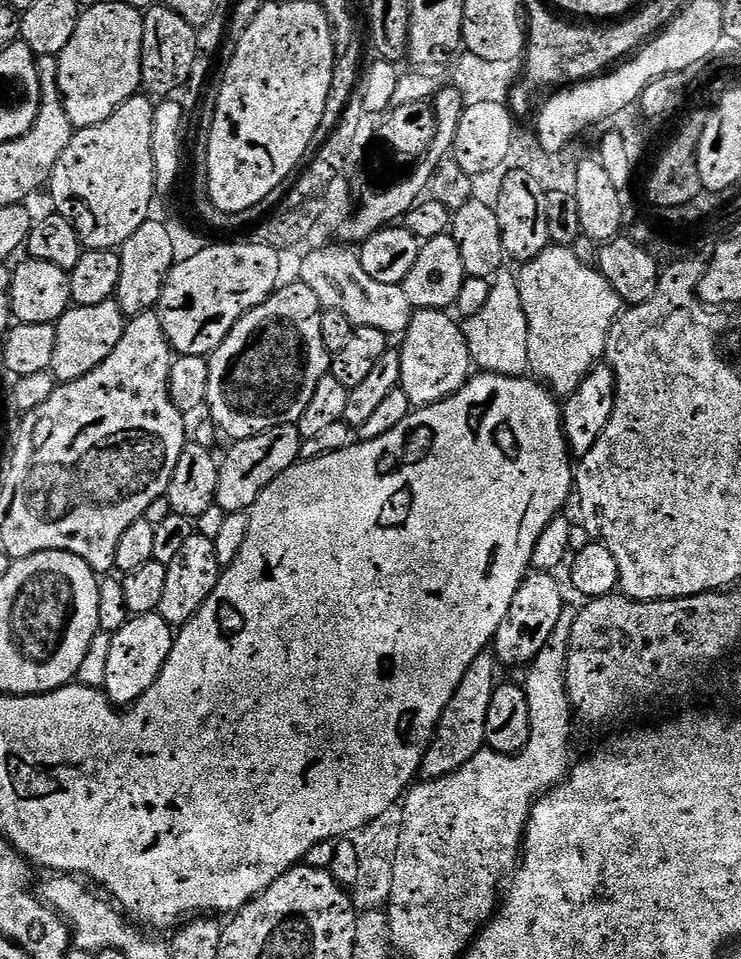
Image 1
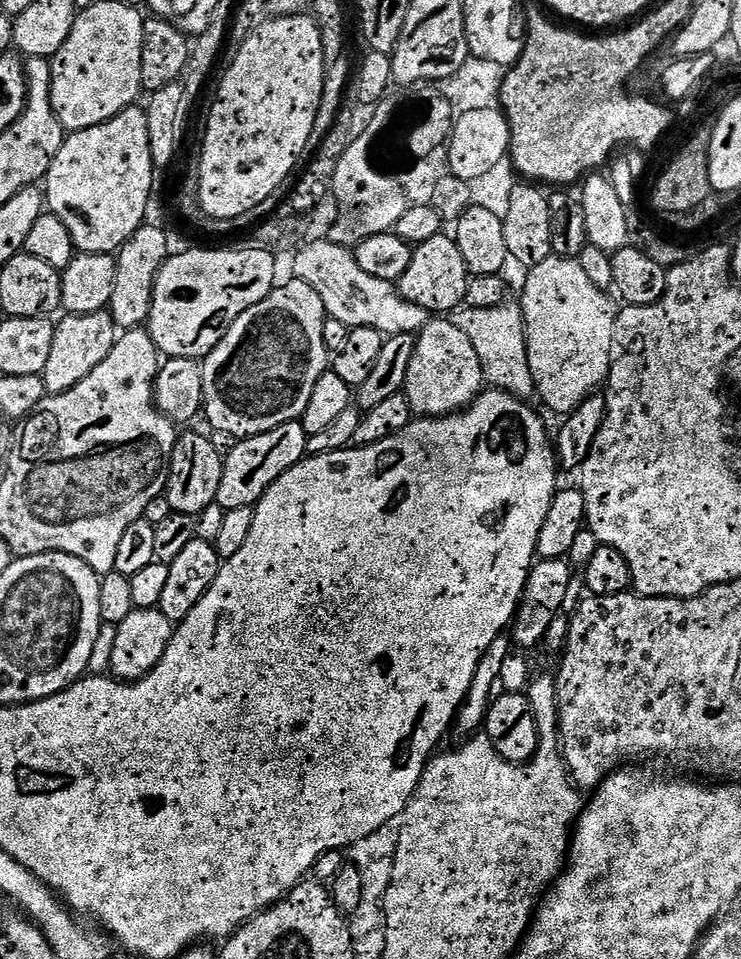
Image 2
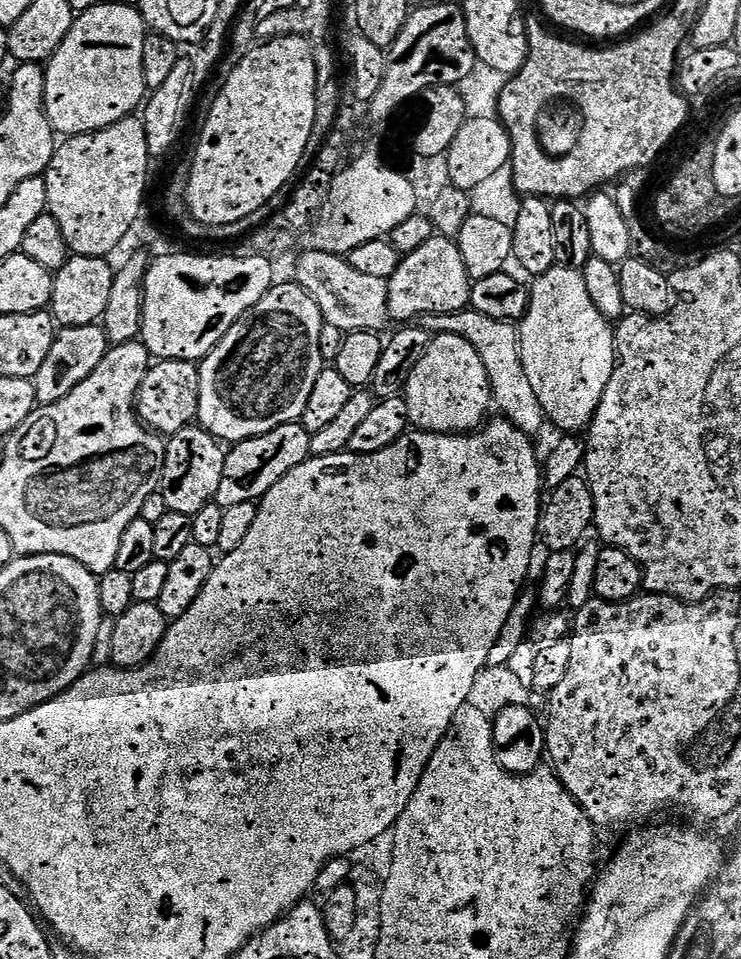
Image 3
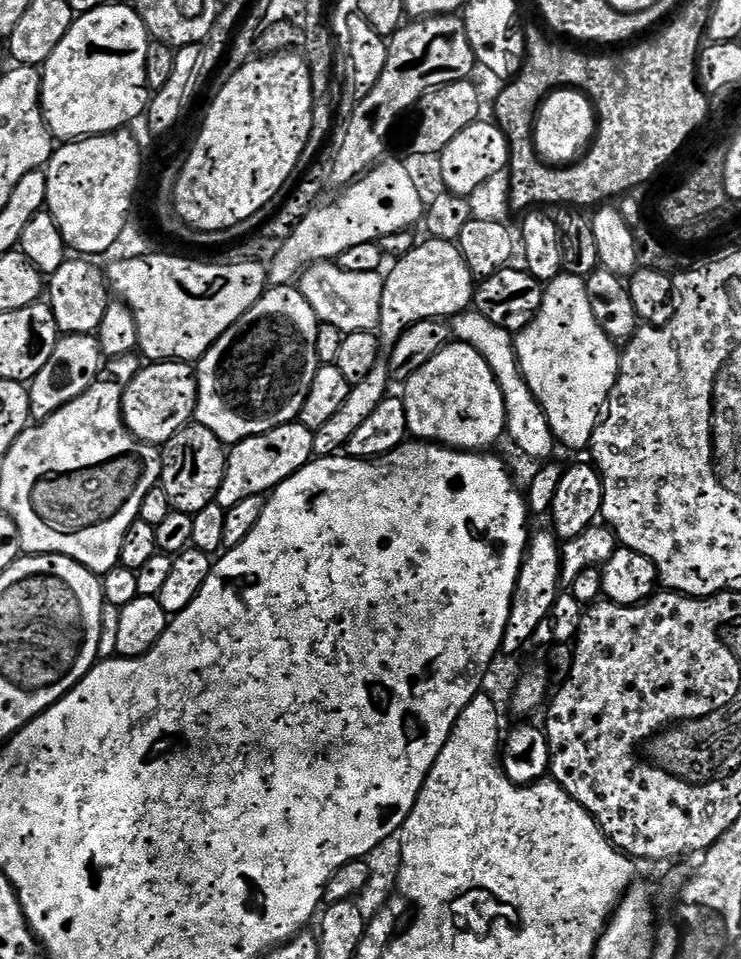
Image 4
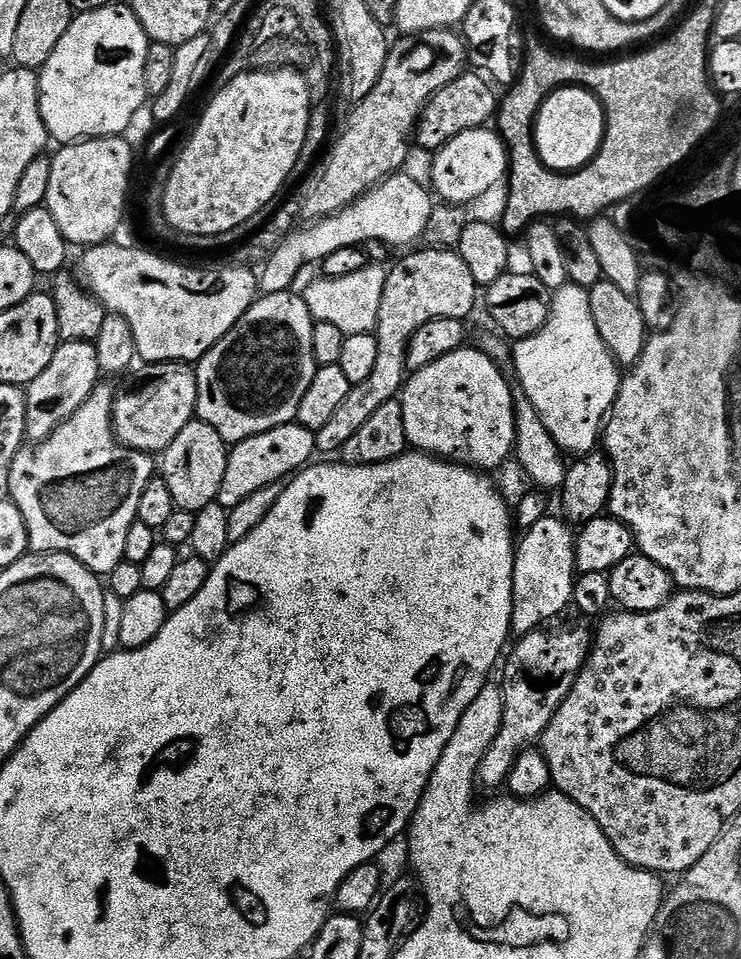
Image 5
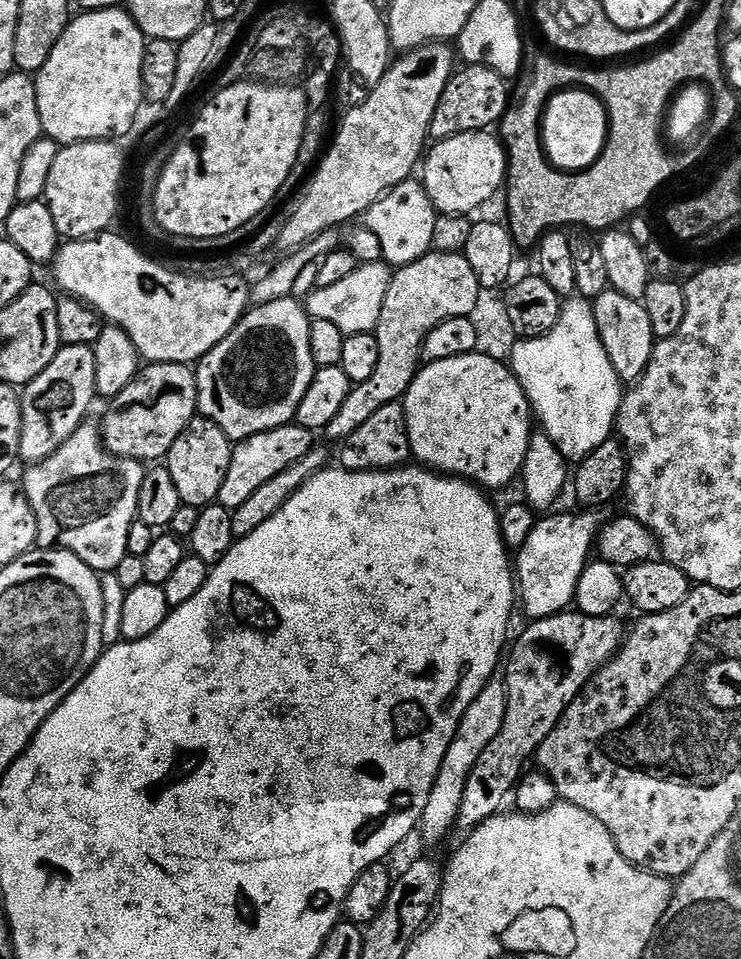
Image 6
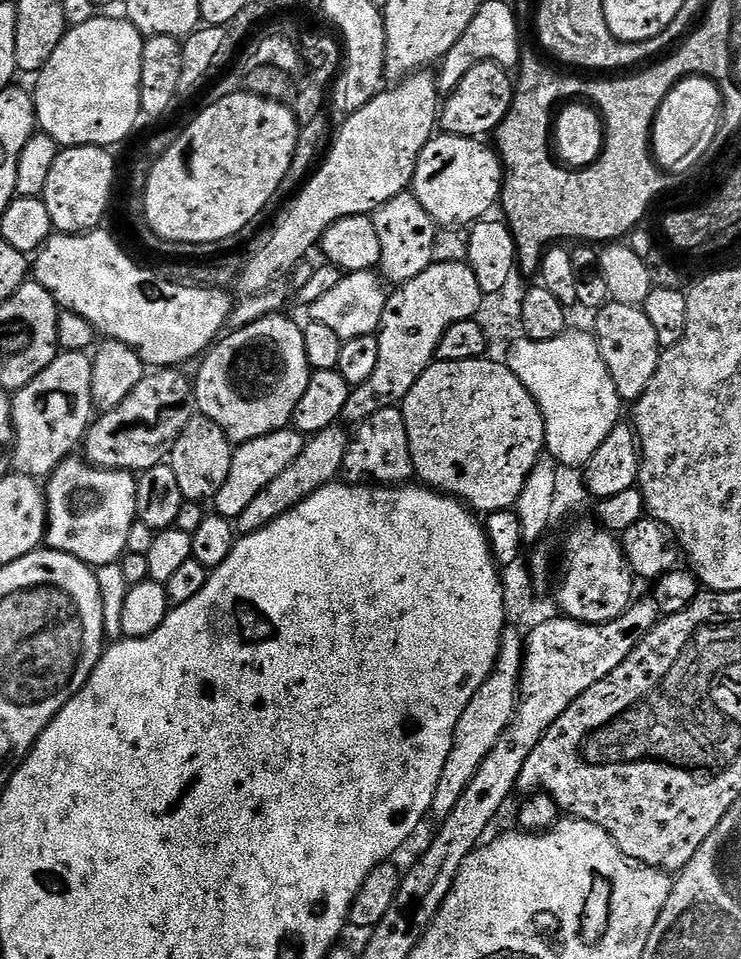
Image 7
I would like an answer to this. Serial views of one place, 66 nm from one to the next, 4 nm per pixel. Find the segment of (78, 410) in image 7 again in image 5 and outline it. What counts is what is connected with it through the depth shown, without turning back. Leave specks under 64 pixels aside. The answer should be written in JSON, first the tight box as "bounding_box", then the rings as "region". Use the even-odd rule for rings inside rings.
{"bounding_box":[27,342,101,444],"region":[[[62,342],[46,370],[27,387],[27,439],[34,444],[44,441],[80,408],[99,385],[101,377],[95,343]]]}

